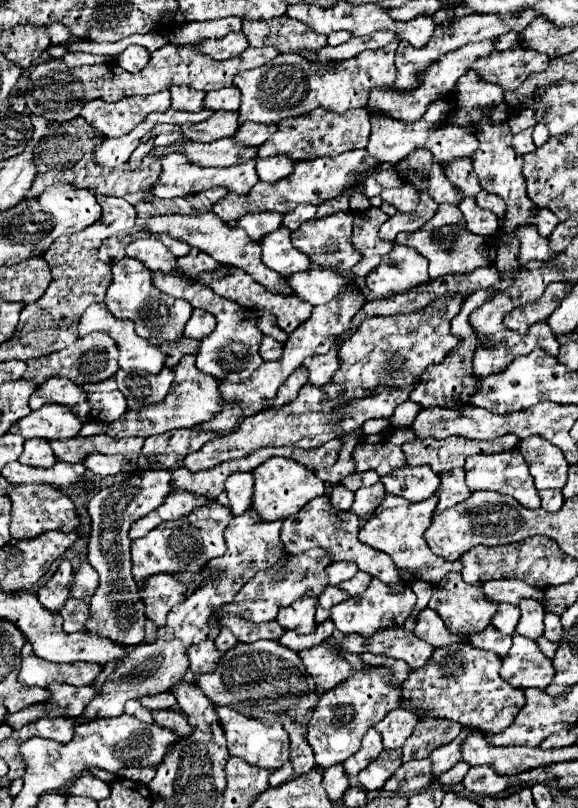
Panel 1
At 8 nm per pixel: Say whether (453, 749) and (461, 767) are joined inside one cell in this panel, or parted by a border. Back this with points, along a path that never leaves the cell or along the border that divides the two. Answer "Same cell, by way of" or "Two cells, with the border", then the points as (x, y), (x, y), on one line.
Two cells, with the border (437, 780), (462, 759)

